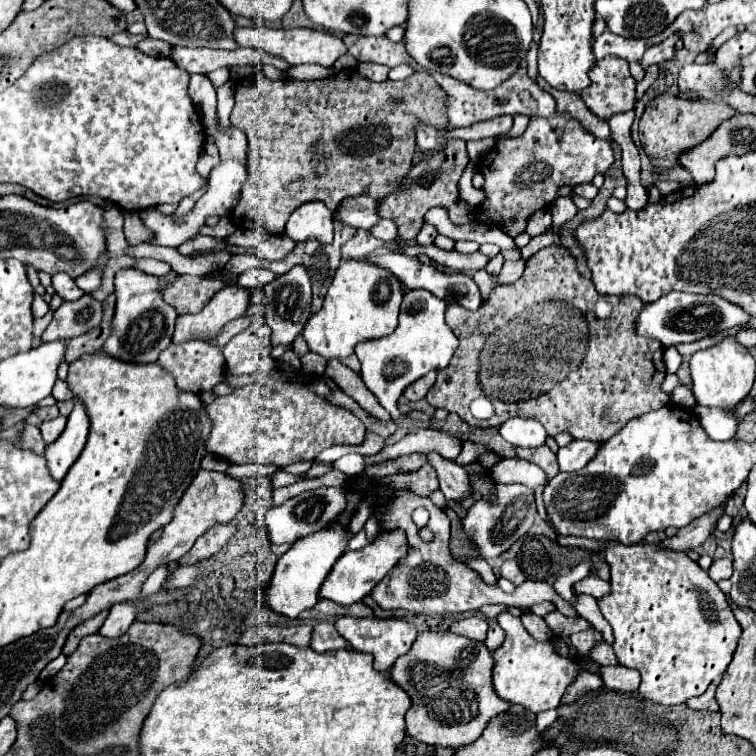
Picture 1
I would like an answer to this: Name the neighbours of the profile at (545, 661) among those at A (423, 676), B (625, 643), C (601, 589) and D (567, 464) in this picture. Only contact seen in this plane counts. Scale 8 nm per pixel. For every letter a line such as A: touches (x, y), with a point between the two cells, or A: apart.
A: touches (493, 685)
B: apart
C: apart
D: apart

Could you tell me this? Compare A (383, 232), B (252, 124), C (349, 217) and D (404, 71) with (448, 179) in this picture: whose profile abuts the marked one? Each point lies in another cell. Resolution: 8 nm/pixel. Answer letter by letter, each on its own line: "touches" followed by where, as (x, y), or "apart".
A: touches (394, 223)
B: touches (401, 185)
C: touches (379, 209)
D: apart

